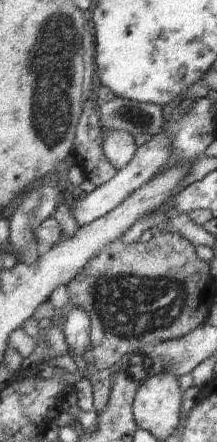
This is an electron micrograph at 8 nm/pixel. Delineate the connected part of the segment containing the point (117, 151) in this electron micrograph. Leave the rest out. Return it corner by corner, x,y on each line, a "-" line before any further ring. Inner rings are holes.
101,128
101,138
103,138
101,148
107,160
117,169
122,169
138,149
133,136
127,130
103,130

